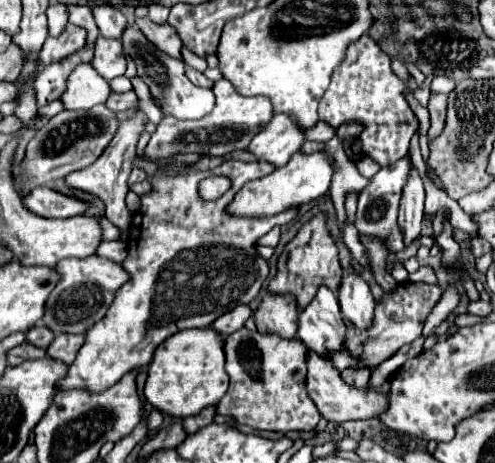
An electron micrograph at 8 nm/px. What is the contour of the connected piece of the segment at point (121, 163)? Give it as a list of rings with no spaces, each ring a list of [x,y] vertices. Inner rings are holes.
[[[139,111],[137,115],[133,115],[129,121],[123,121],[121,127],[117,129],[117,135],[111,139],[109,147],[105,147],[105,151],[101,153],[101,157],[91,163],[89,167],[83,167],[81,171],[73,171],[65,177],[65,183],[73,189],[79,189],[79,191],[85,191],[85,193],[91,193],[95,197],[99,197],[103,203],[105,203],[105,217],[117,225],[121,229],[121,237],[119,241],[127,243],[129,239],[129,227],[131,227],[131,211],[127,209],[125,205],[125,195],[127,195],[127,179],[129,179],[129,173],[133,169],[133,159],[135,159],[135,145],[137,145],[137,139],[139,135],[143,133],[143,125],[147,123],[147,117],[143,111]]]

